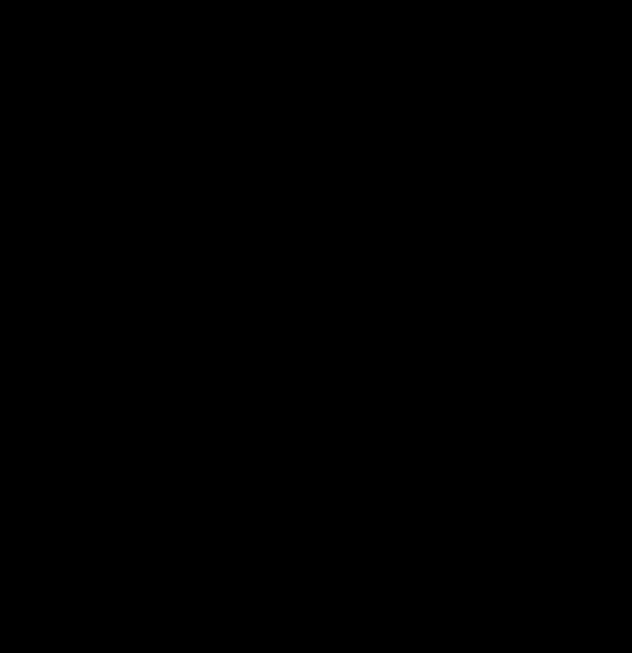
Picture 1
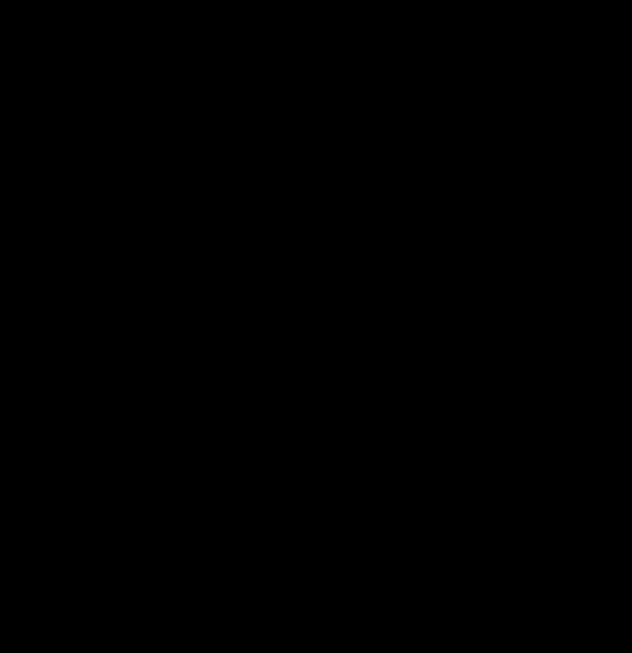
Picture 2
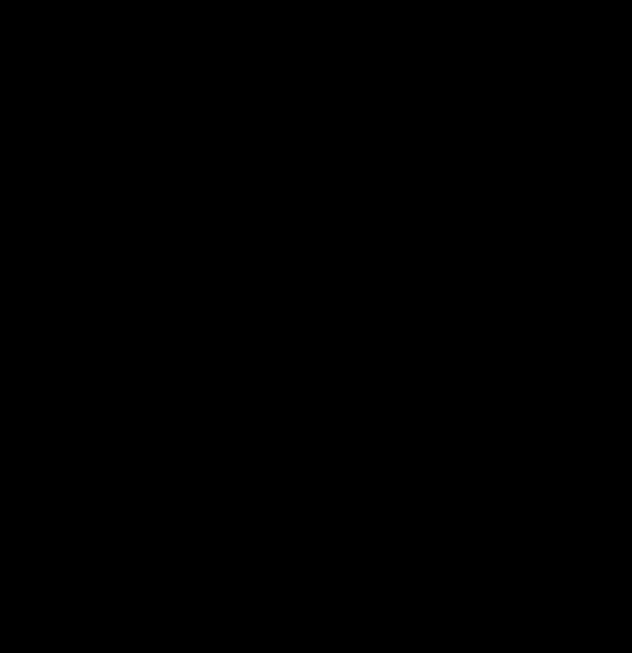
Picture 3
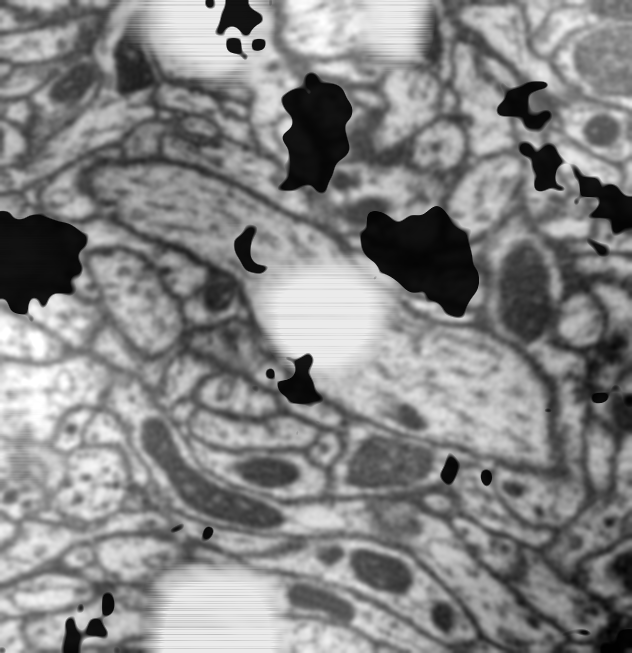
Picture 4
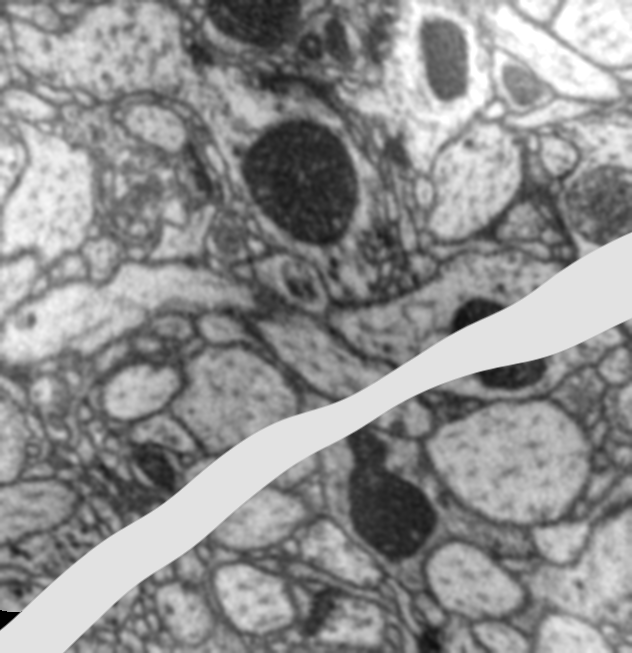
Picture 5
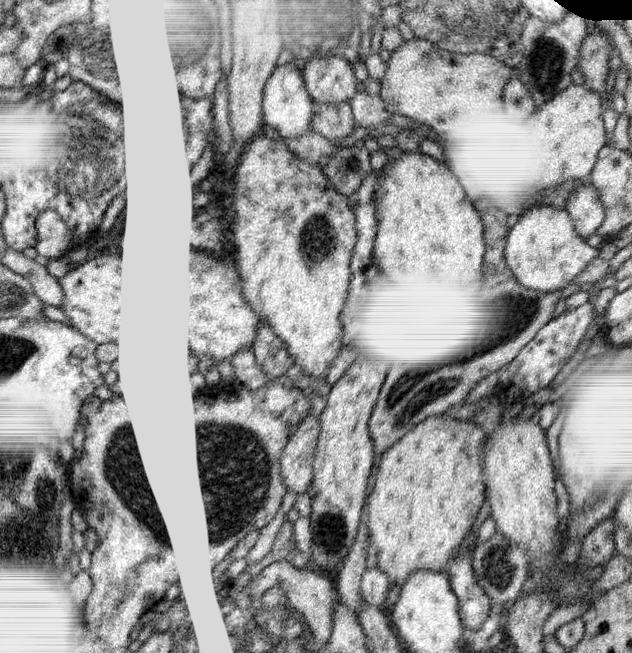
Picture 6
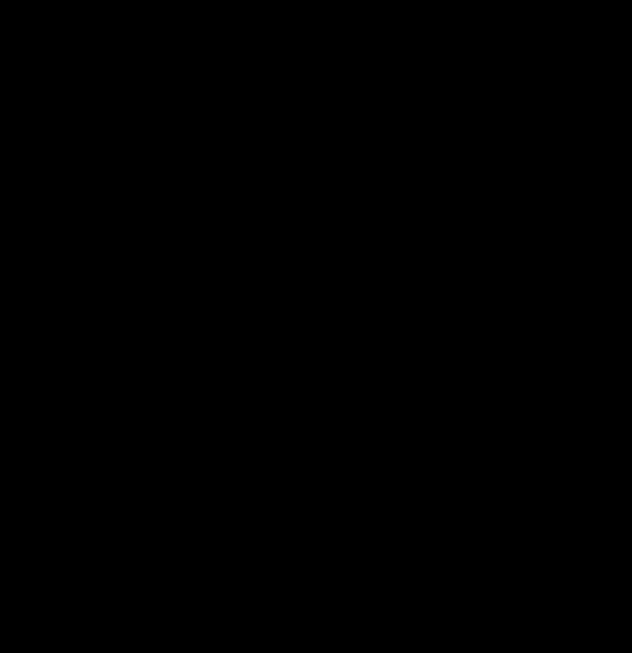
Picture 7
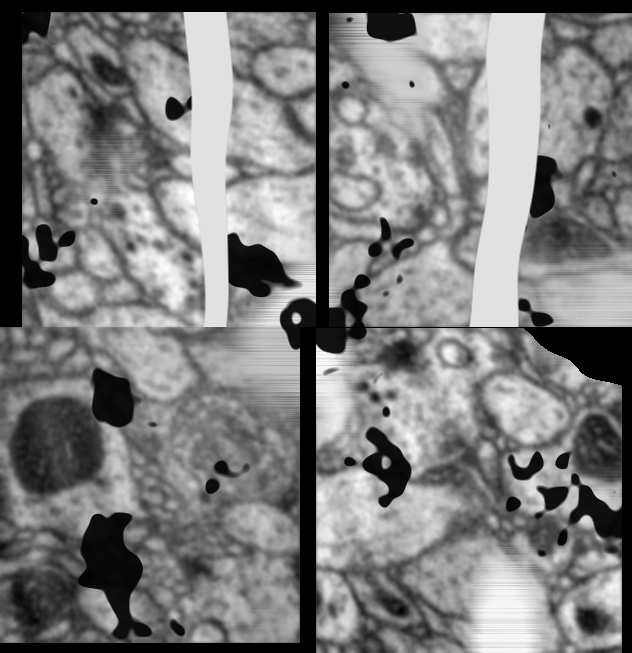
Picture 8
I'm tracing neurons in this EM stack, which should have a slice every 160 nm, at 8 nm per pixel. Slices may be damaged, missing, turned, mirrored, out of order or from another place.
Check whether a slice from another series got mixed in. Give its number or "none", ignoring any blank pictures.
4

